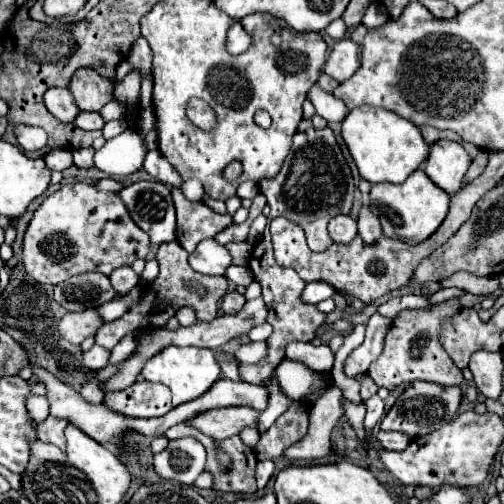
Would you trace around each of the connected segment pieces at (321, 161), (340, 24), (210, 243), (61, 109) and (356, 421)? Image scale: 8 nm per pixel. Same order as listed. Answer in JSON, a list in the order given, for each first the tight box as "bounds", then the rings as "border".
[{"bounds":[258,128,354,252],"border":[[[308,128],[304,132],[296,132],[292,150],[286,156],[280,174],[274,180],[262,180],[258,186],[272,208],[268,220],[284,216],[300,224],[306,230],[308,246],[314,252],[324,252],[334,244],[326,230],[328,220],[332,218],[330,210],[342,210],[342,214],[350,214],[354,198],[354,180],[350,168],[330,128]]]},{"bounds":[325,18,347,41],"border":[[[338,18],[327,26],[327,28],[325,29],[325,32],[330,37],[332,37],[336,41],[338,41],[344,37],[346,29],[347,29],[347,27],[346,27],[344,21],[342,20],[342,18]]]},{"bounds":[188,240,232,276],"border":[[[202,240],[196,250],[188,256],[190,266],[200,274],[216,274],[222,276],[226,268],[232,264],[232,258],[224,246],[220,246],[216,240]]]},{"bounds":[44,88,78,122],"border":[[[50,88],[44,94],[44,104],[50,114],[54,114],[62,122],[74,122],[78,114],[78,106],[74,104],[70,92],[66,88]]]},{"bounds":[340,398,366,440],"border":[[[342,398],[340,402],[342,402],[342,410],[344,410],[346,420],[352,424],[352,428],[356,428],[358,438],[360,438],[360,440],[364,440],[364,424],[362,424],[364,414],[366,414],[364,404],[354,404],[354,402],[346,400],[346,398]]]}]

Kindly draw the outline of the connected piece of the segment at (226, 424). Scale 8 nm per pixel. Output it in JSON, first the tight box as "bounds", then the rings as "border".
{"bounds":[190,406,260,440],"border":[[[242,406],[216,408],[198,414],[196,418],[190,420],[190,424],[214,440],[224,440],[233,437],[234,434],[240,434],[248,426],[258,424],[258,416],[260,414],[254,408],[242,408]]]}

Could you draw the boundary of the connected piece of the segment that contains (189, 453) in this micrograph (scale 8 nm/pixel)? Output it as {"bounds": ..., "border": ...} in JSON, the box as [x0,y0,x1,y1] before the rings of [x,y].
{"bounds":[154,438,206,484],"border":[[[196,438],[170,440],[168,448],[154,454],[154,470],[160,478],[194,484],[204,472],[206,450]]]}

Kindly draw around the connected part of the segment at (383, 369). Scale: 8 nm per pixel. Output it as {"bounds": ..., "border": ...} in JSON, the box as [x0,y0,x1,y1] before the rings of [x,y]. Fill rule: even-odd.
{"bounds":[368,298,462,390],"border":[[[452,298],[422,310],[402,310],[396,320],[392,320],[392,328],[388,328],[388,336],[384,338],[384,352],[372,362],[372,368],[368,370],[368,376],[376,382],[376,386],[394,390],[396,386],[414,380],[426,380],[440,386],[462,386],[462,370],[452,364],[452,358],[440,344],[440,326],[460,308],[460,300]]]}

